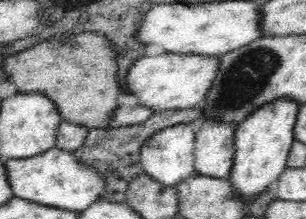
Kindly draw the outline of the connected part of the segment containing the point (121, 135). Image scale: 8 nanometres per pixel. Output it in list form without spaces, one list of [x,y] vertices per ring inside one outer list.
[[[197,107],[178,111],[177,109],[169,111],[161,111],[154,113],[147,121],[139,125],[123,126],[116,128],[89,128],[89,133],[85,135],[85,143],[81,145],[74,153],[74,157],[79,158],[81,162],[93,166],[95,170],[99,170],[105,178],[105,192],[101,193],[99,199],[113,201],[113,203],[121,203],[125,199],[125,191],[127,185],[135,179],[136,175],[142,172],[142,163],[140,162],[141,147],[147,143],[146,141],[159,130],[171,127],[177,124],[199,124],[199,119],[204,115],[204,111]]]

